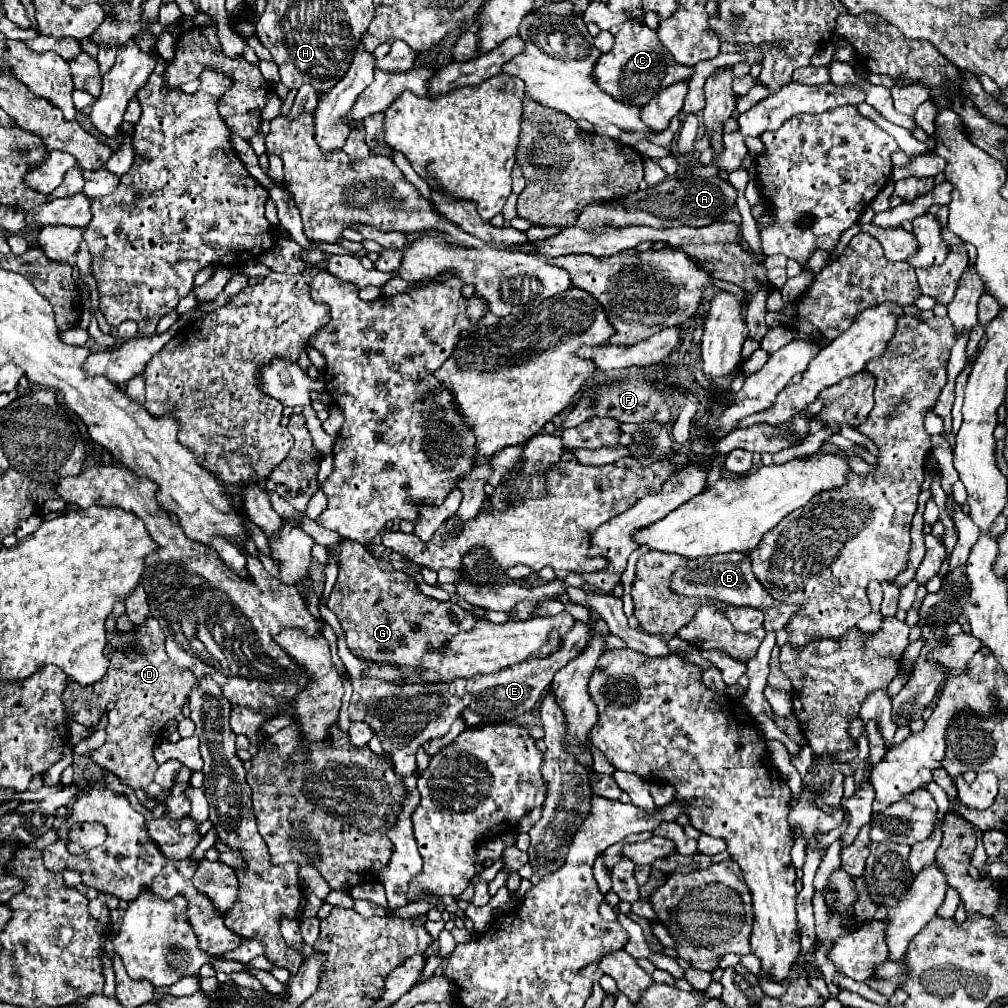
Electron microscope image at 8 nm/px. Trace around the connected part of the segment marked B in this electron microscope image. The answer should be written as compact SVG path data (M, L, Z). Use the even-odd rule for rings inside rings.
M722 553L716 557L700 557L700 559L688 561L682 569L678 569L672 575L670 589L686 597L708 597L708 599L724 601L738 607L740 605L754 607L764 613L764 629L768 633L782 629L788 623L788 619L796 613L796 605L784 605L780 601L774 601L770 593L766 593L760 581L756 581L756 577L752 575L750 559L746 553Z

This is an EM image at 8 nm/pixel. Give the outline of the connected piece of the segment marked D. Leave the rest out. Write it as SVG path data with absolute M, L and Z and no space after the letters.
M154 617L134 627L132 633L106 631L106 649L110 662L106 675L90 687L66 687L62 703L70 717L84 727L96 727L102 717L108 717L108 727L104 729L106 741L90 753L90 759L128 787L144 789L152 783L158 769L152 751L160 739L160 731L168 721L176 719L198 679L192 671L180 669L170 661L164 651L164 633Z

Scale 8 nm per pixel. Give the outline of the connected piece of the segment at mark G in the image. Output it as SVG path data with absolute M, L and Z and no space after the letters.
M342 539L338 545L338 581L330 593L328 609L338 617L346 635L346 645L358 659L396 667L420 667L422 653L436 649L460 631L470 631L476 623L476 617L470 611L452 603L438 603L434 597L422 595L410 575L394 569L390 561L374 557L364 546L349 539Z

